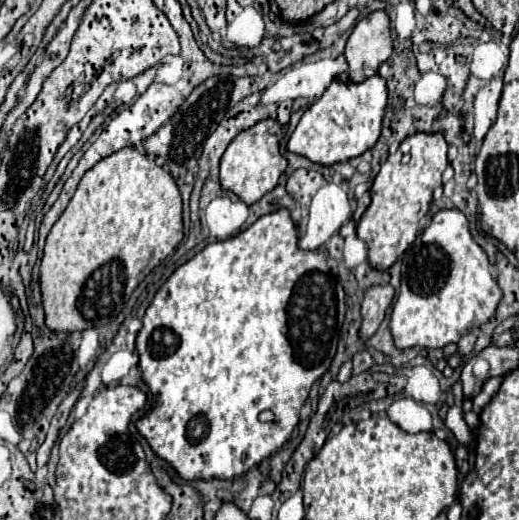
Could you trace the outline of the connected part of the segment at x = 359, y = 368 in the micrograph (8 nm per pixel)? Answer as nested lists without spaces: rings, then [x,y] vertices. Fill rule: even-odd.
[[[359,351],[359,353],[353,355],[353,373],[355,375],[367,371],[371,365],[373,365],[373,359],[371,359],[369,351]]]

